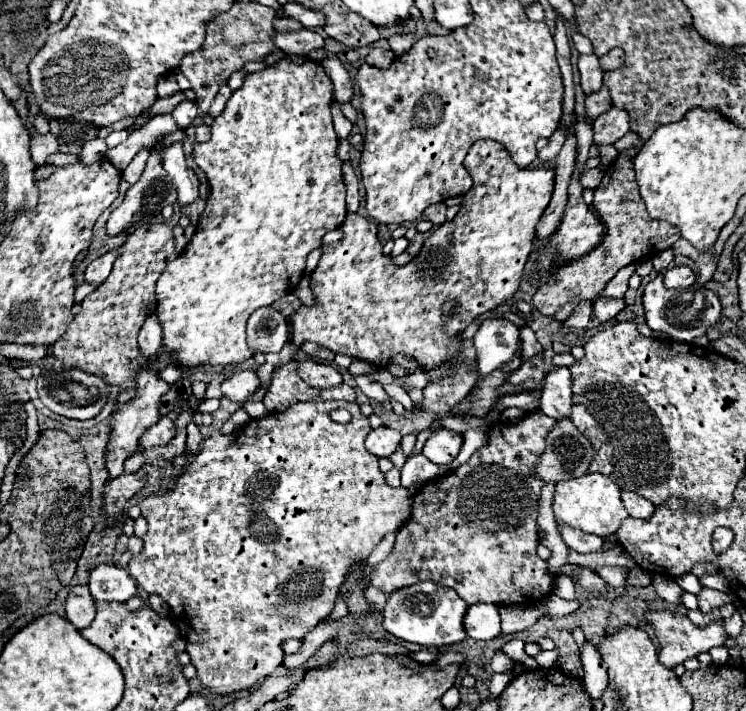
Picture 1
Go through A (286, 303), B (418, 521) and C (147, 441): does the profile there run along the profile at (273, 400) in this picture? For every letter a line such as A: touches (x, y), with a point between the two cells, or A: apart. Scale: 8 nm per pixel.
A: apart
B: apart
C: apart

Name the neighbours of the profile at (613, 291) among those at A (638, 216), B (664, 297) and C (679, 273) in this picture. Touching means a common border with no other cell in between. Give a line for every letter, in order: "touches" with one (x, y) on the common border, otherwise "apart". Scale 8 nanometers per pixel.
A: touches (612, 276)
B: apart
C: apart

